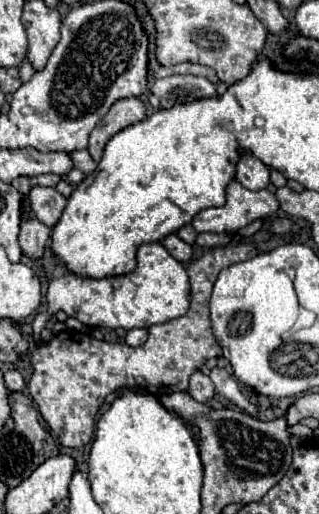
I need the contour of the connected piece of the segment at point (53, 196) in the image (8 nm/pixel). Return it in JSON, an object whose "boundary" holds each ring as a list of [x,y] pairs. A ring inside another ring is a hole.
{"boundary":[[[32,186],[28,198],[32,202],[34,216],[48,228],[54,228],[66,208],[66,198],[54,188],[44,188],[44,186]]]}

